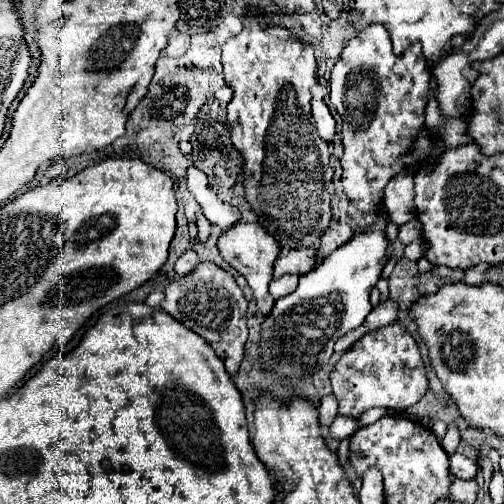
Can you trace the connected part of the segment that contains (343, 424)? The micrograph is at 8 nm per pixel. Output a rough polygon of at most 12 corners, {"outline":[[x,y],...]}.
{"outline":[[337,416],[329,426],[335,440],[345,440],[357,430],[357,420]]}

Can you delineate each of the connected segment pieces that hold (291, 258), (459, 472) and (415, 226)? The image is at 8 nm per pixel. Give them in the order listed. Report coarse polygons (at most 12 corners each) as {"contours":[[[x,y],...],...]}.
{"contours":[[[297,248],[279,256],[273,278],[301,276],[313,268],[315,250]],[[451,454],[450,470],[456,478],[471,480],[475,460]],[[421,222],[399,226],[399,240],[411,244],[421,236]]]}

